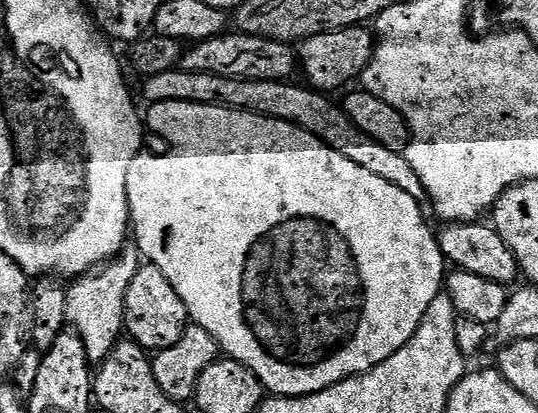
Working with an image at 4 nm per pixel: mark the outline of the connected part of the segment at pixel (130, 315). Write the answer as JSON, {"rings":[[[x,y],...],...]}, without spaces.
{"rings":[[[153,265],[140,266],[133,281],[129,281],[129,289],[125,293],[123,325],[131,340],[148,353],[164,351],[181,341],[189,326],[185,301],[177,297],[177,289],[169,285],[169,277],[165,277],[161,269]]]}

